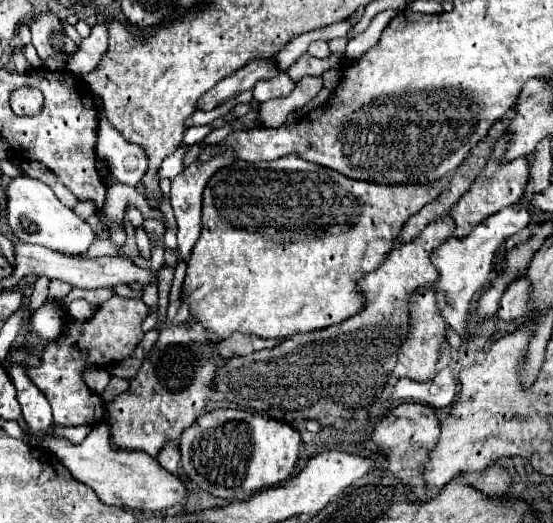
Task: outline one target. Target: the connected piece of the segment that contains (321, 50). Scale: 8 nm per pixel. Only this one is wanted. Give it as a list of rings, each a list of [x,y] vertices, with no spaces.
[[[316,40],[316,42],[312,42],[310,48],[308,48],[308,54],[310,54],[310,56],[318,56],[318,58],[326,58],[326,56],[330,56],[328,42],[326,42],[326,40]]]

